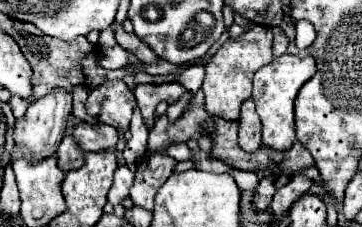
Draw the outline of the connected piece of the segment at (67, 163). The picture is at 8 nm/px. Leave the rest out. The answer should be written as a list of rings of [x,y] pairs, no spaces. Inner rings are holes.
[[[65,137],[57,149],[59,155],[59,167],[67,173],[71,169],[79,169],[83,159],[85,159],[85,151],[79,149],[77,141],[73,137]]]

